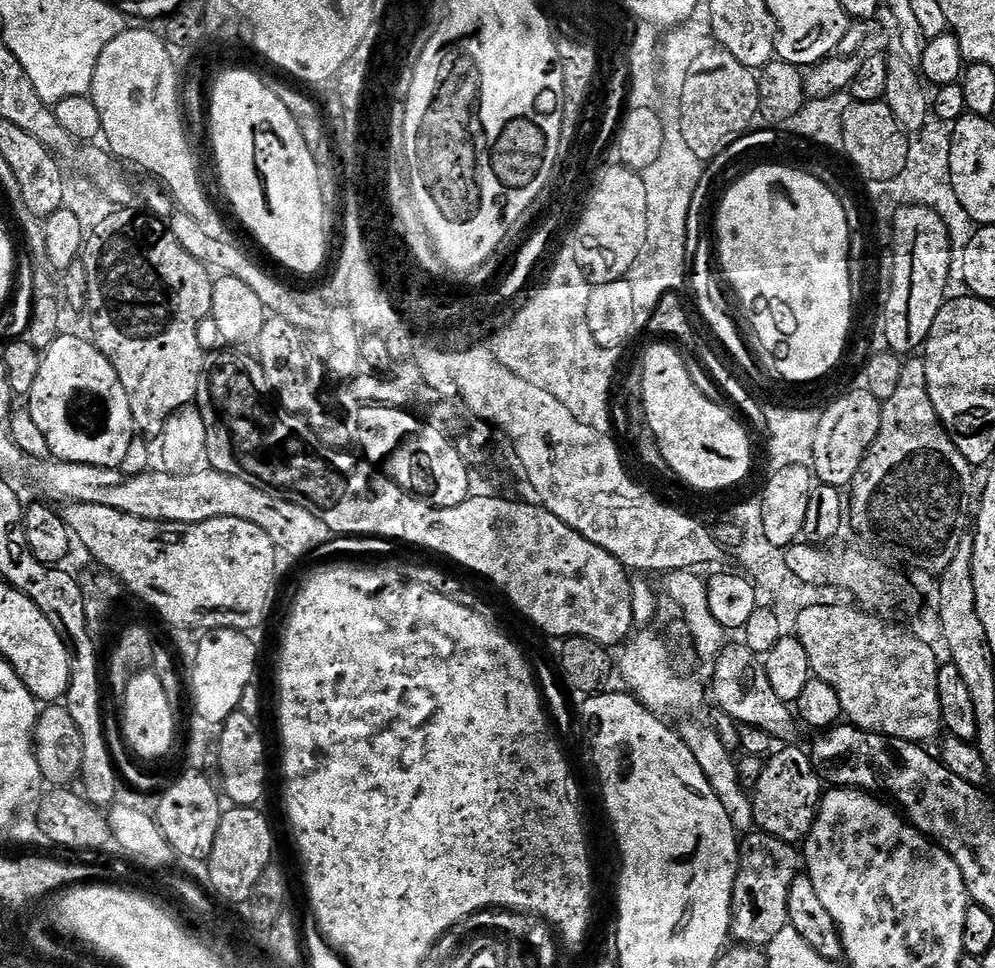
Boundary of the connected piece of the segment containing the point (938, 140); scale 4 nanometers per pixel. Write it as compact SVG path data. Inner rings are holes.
M929 119L920 133L918 144L914 146L913 158L909 167L902 175L900 182L904 184L904 190L911 203L925 205L933 209L946 222L948 237L955 251L963 252L970 244L977 230L976 222L970 218L962 202L958 201L958 194L954 191L950 178L950 146L952 145L952 128L943 121Z

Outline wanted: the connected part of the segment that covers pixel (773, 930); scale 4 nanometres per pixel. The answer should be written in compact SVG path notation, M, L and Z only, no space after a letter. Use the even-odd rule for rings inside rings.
M763 830L747 833L740 845L740 874L732 899L731 935L741 945L771 944L784 928L789 927L790 888L801 875L802 852L797 845L787 844Z

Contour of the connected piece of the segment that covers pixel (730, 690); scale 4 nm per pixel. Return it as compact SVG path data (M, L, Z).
M742 642L729 643L724 647L716 668L716 702L717 709L728 714L743 727L752 726L768 732L779 740L795 741L798 730L797 719L791 705L782 702L766 674L764 661L759 653L754 652Z

